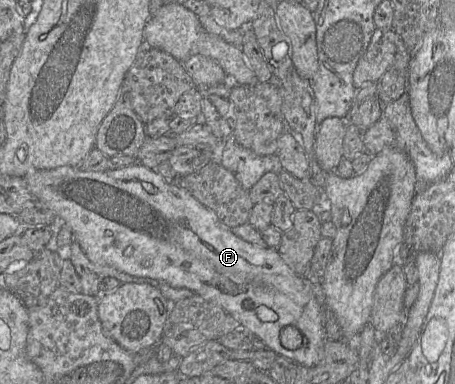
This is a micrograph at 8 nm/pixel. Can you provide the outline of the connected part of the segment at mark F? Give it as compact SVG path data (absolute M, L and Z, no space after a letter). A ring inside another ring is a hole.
M137 162L116 170L104 172L83 171L79 167L61 166L50 170L37 170L23 177L34 197L64 220L89 259L113 267L135 277L164 281L174 288L187 288L205 300L220 306L245 332L260 338L266 347L298 365L313 367L324 356L327 341L324 314L308 280L298 276L282 259L278 249L259 248L236 236L225 226L215 212L201 204L188 191L170 185L156 169ZM251 300L254 309L265 306L278 316L274 322L263 322L255 310L247 310L243 303ZM288 325L295 326L303 335L299 349L289 350L280 342L280 332Z

